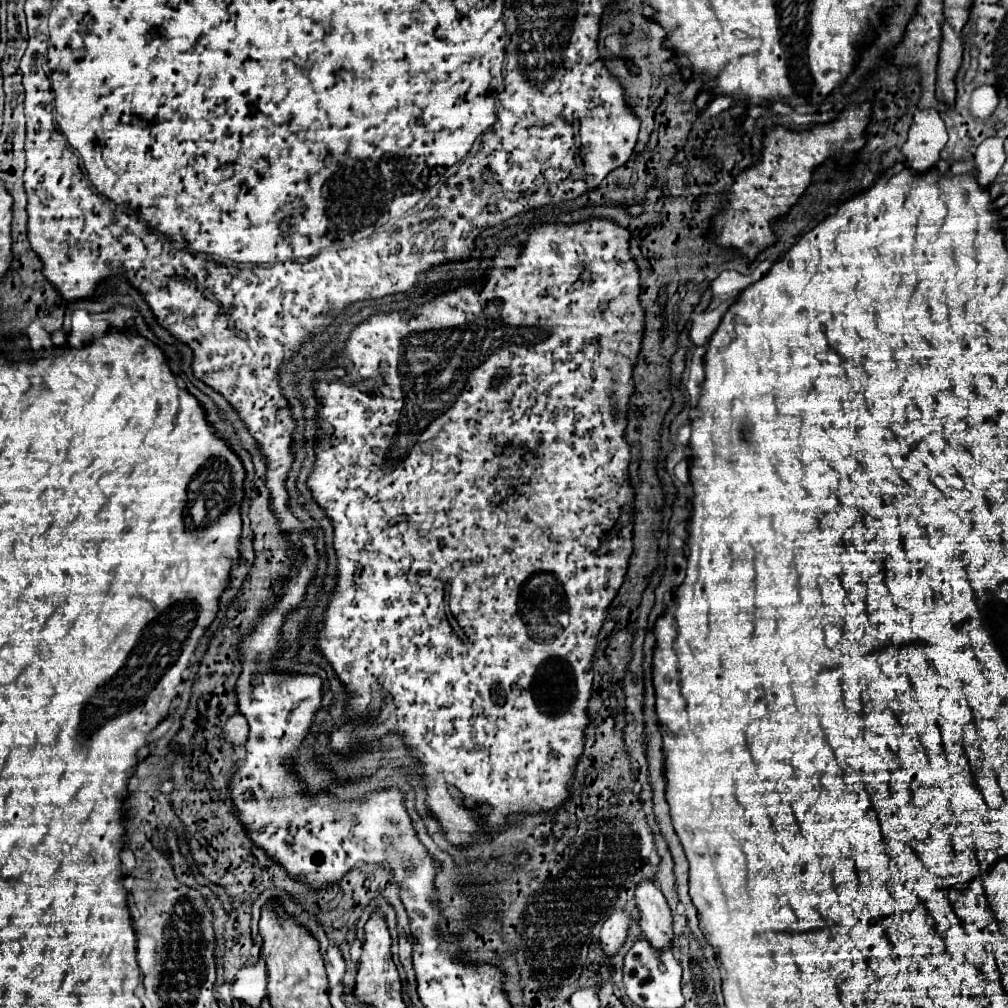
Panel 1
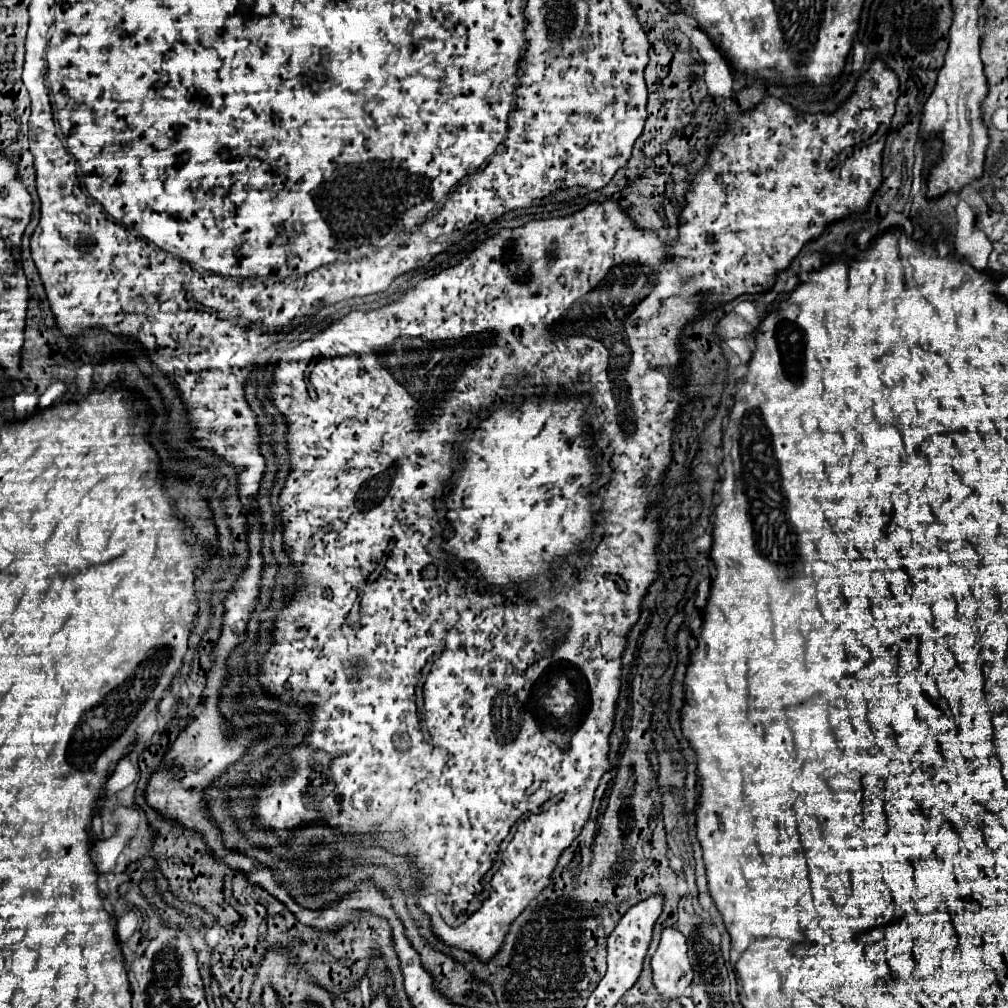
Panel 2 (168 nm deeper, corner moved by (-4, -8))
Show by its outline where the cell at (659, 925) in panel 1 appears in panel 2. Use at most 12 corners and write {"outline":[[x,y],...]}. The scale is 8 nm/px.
{"outline":[[662,932],[652,956],[656,990],[664,998],[690,996],[694,970],[686,938]]}

